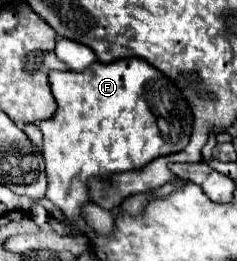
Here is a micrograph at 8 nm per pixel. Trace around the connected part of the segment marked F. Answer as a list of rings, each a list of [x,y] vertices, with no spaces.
[[[126,57],[112,63],[96,61],[84,71],[52,71],[48,73],[48,81],[58,109],[50,119],[40,123],[44,133],[42,155],[48,175],[46,197],[60,207],[64,217],[70,221],[80,219],[82,205],[90,203],[86,187],[90,177],[110,177],[112,173],[142,169],[160,155],[182,151],[190,141],[194,115],[188,101],[164,73],[140,57]]]

